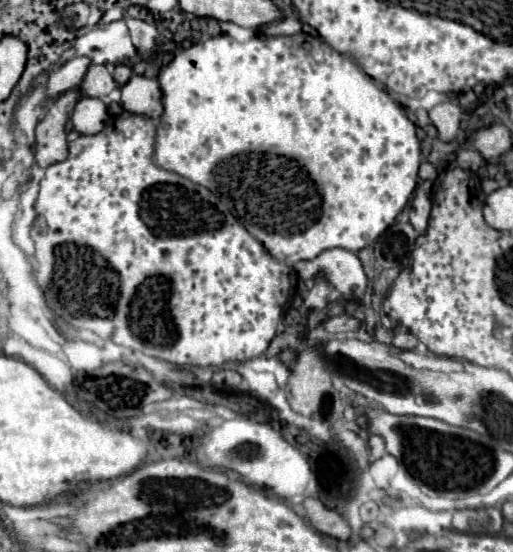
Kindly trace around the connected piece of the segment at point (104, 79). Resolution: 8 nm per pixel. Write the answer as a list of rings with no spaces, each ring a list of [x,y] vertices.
[[[90,64],[84,82],[82,82],[82,94],[94,96],[94,98],[106,98],[116,88],[116,82],[112,78],[112,72],[104,64]]]

